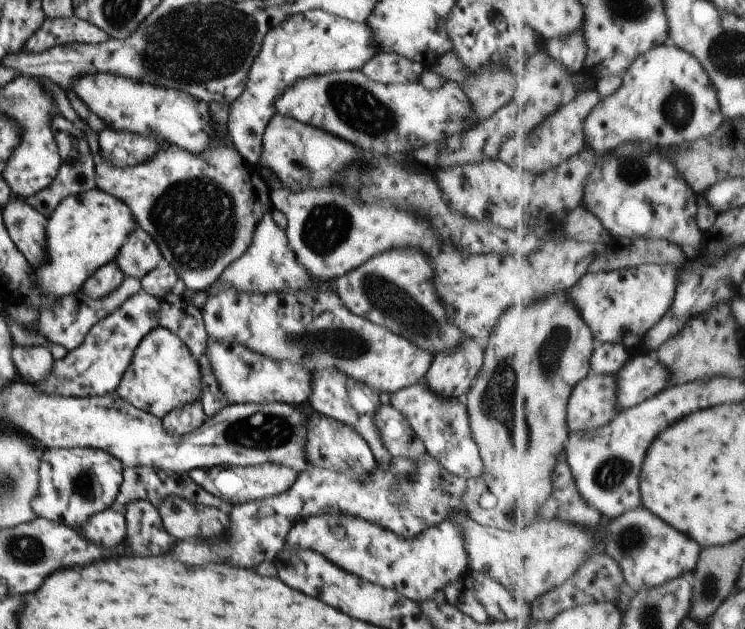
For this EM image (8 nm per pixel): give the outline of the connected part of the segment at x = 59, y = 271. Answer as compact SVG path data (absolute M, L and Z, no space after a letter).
M97 187L67 196L47 220L46 258L33 270L38 290L48 296L77 293L98 268L115 260L128 236L138 227L128 204Z

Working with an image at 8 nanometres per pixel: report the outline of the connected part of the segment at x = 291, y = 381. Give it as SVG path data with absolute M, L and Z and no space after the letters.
M208 337L206 356L212 364L214 376L218 380L220 392L230 403L288 403L291 405L307 405L312 396L312 373L305 363L292 364L280 362L252 352L242 344L226 344Z

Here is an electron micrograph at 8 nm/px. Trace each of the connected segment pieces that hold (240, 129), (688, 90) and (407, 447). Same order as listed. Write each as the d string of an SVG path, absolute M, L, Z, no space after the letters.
M312 9L270 28L264 36L258 56L252 62L246 79L246 90L229 106L227 128L240 156L251 165L261 163L262 136L270 119L276 114L278 96L298 80L321 74L361 71L376 54L372 44L372 28L322 9Z
M672 41L653 48L644 56L640 56L631 71L625 76L623 85L614 95L604 98L588 118L587 132L591 148L599 156L611 152L624 143L650 143L653 147L680 146L696 142L700 138L712 136L726 122L723 104L720 102L719 89L714 85L712 76L700 62L699 57L683 48L678 48Z
M380 405L374 421L384 448L394 458L424 460L427 450L410 423L392 405Z

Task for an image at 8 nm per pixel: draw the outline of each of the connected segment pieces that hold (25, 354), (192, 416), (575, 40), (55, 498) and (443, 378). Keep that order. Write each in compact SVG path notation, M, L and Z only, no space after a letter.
M12 342L12 360L26 382L38 384L48 374L52 375L54 359L44 346L18 346Z
M193 402L171 410L164 418L161 418L164 430L170 436L184 436L194 432L207 419L202 406L201 402Z
M579 32L555 38L547 42L545 47L558 62L572 69L572 72L580 73L584 70L589 55L589 44L585 33Z
M54 448L40 453L38 494L30 508L42 517L70 528L80 527L90 516L114 507L123 481L121 460L96 448Z
M464 338L452 352L438 352L423 377L440 398L458 398L469 391L483 365L483 350L473 338Z

